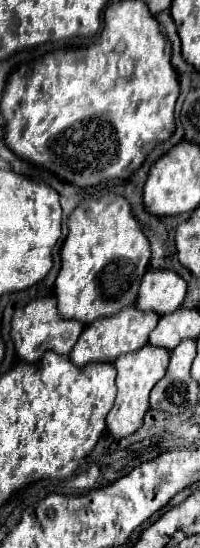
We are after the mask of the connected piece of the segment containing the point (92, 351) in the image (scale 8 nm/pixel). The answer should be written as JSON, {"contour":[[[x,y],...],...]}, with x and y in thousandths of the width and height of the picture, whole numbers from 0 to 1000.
{"contour":[[[670,557],[600,568],[600,575],[560,575],[540,582],[490,582],[480,589],[450,589],[440,597],[420,597],[400,619],[380,622],[380,630],[350,644],[350,655],[390,670],[420,670],[440,662],[480,662],[480,659],[560,662],[590,648],[650,644],[650,641],[680,641],[680,637],[720,633],[740,626],[750,604],[780,597],[790,582],[800,578],[780,571],[720,571],[720,568],[680,564]]]}

